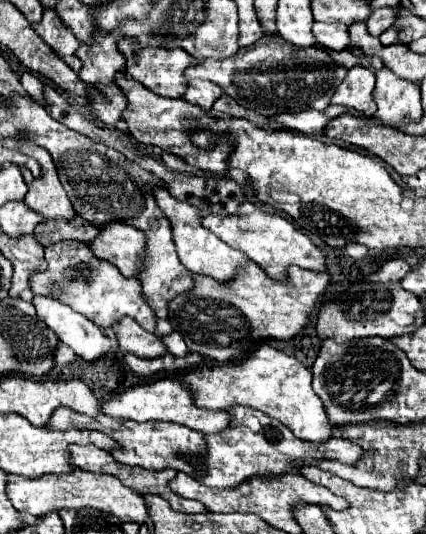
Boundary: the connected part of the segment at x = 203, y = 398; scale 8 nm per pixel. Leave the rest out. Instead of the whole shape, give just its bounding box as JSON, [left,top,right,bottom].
[169,344,331,444]

